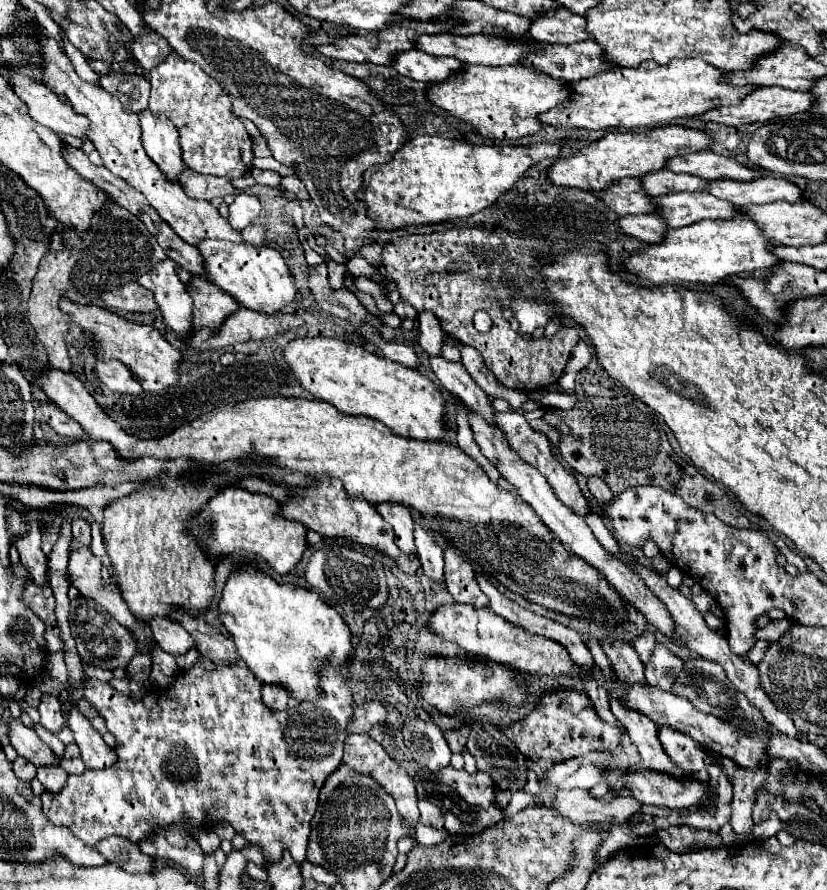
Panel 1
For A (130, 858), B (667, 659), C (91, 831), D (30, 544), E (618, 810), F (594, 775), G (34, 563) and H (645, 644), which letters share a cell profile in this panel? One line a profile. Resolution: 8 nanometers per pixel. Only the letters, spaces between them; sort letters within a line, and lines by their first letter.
A
B
C
D G
E
F
H

